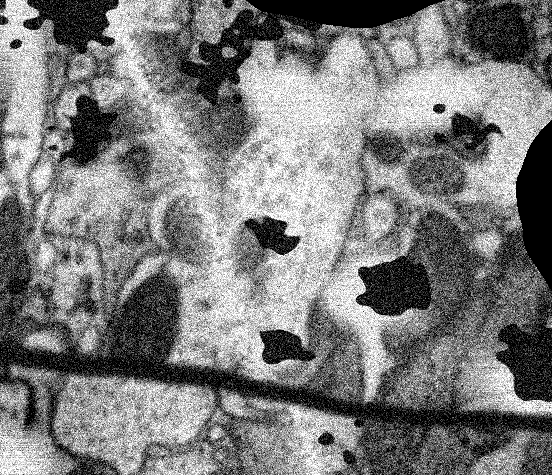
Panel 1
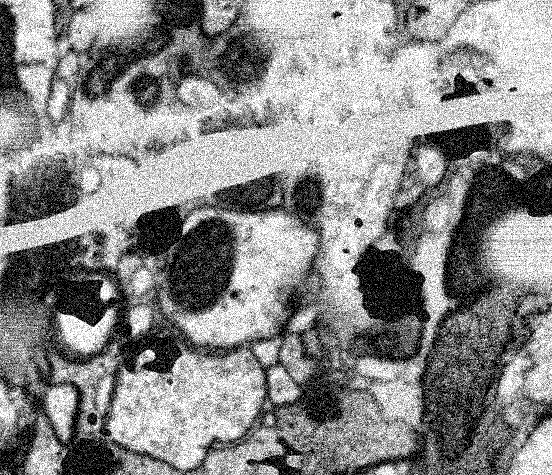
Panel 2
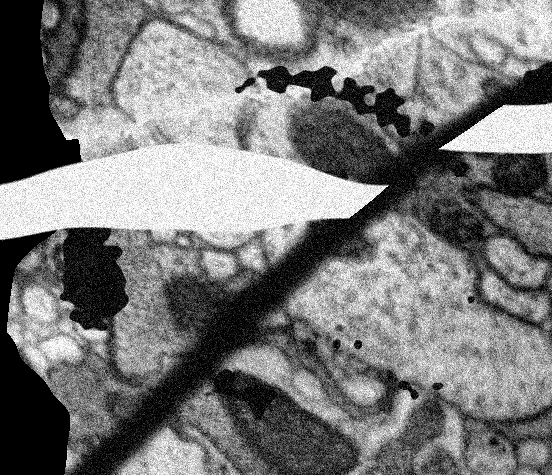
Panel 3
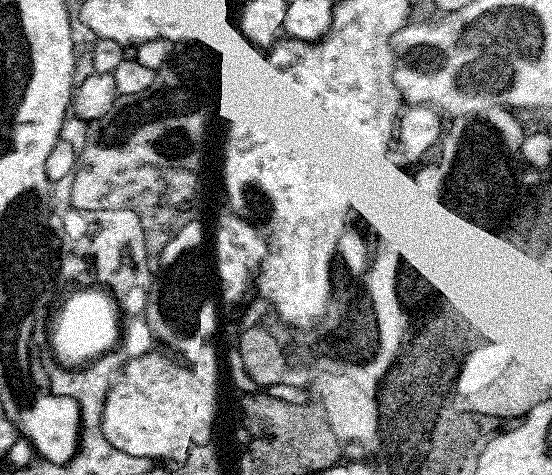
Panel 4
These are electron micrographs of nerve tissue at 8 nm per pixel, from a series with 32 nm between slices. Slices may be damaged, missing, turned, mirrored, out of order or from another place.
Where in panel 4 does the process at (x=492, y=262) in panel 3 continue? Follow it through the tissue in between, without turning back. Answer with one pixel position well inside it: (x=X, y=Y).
(x=261, y=18)

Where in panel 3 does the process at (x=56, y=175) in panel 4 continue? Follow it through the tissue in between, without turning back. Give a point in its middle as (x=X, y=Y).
(x=485, y=51)

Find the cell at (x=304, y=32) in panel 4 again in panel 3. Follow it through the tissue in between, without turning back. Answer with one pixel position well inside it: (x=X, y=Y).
(x=533, y=307)

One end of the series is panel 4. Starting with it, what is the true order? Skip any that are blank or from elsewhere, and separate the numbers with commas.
4, 1, 2, 3

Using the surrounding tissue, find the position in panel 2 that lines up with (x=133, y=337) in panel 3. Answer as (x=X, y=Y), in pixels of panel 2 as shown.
(x=379, y=443)

